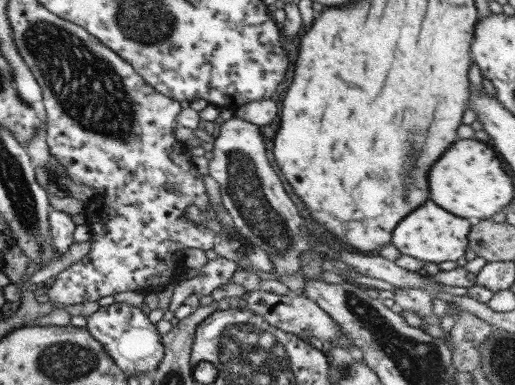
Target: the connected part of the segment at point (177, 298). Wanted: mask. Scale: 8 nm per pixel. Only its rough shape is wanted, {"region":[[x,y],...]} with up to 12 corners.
{"region":[[217,256],[175,284],[169,309],[183,319],[239,267]]}

